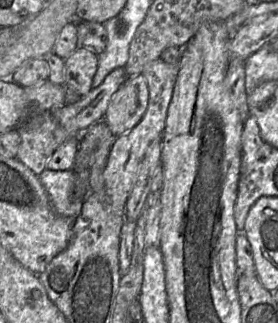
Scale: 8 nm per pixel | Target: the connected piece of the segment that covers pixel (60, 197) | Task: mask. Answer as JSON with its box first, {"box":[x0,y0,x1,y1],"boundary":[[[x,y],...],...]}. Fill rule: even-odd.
{"box":[39,169,84,219],"boundary":[[[44,169],[39,180],[49,197],[53,210],[64,217],[75,219],[82,210],[84,199],[76,197],[73,170],[55,171]]]}

